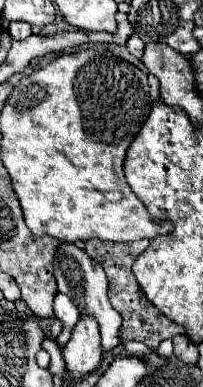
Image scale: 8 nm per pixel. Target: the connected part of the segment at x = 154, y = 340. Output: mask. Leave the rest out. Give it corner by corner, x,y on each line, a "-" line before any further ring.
91,238
85,242
85,252
103,266
107,280
109,280
109,300
113,304
113,308
121,314
123,324
121,324
121,342
129,342
129,340
137,340
137,342
145,342
151,350
157,350
157,346
167,340
173,338
177,334
185,334
185,328
175,324
173,320
167,320
157,306
153,306
151,302
147,302
145,294
139,290
139,282
135,280
131,266
135,262
135,258
149,246
149,240
137,240
137,242
101,242
99,238

